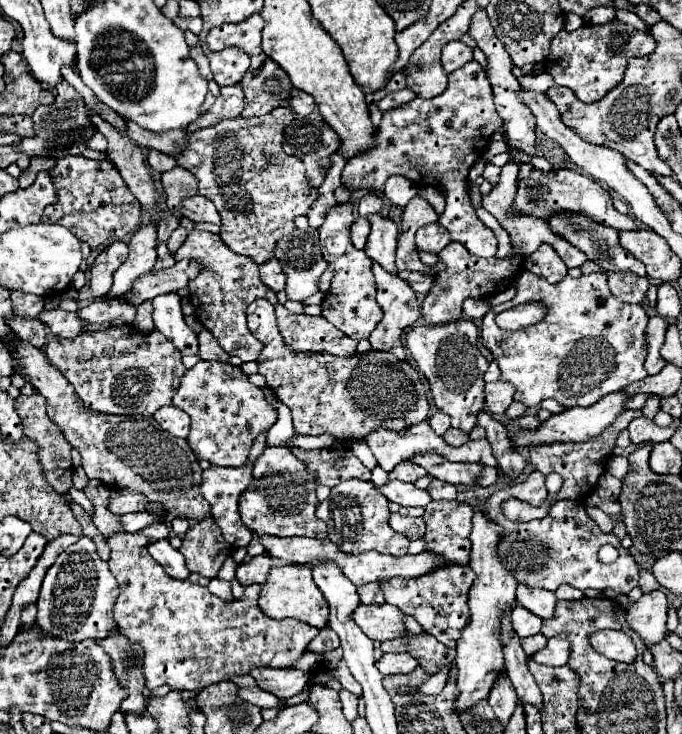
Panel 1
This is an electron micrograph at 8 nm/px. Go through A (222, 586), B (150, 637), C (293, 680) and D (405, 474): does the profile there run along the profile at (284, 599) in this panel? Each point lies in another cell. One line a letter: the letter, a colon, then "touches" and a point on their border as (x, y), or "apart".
A: apart
B: touches (282, 617)
C: apart
D: apart

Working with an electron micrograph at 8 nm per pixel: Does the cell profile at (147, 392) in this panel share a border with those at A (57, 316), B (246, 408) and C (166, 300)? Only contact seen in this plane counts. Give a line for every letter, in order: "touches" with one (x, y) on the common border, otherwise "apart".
A: touches (67, 337)
B: touches (177, 386)
C: touches (169, 340)

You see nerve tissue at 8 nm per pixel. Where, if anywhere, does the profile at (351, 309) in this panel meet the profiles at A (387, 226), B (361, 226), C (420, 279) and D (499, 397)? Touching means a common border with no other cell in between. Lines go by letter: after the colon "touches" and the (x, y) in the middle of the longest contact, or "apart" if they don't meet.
A: touches (367, 255)
B: touches (350, 238)
C: apart
D: apart

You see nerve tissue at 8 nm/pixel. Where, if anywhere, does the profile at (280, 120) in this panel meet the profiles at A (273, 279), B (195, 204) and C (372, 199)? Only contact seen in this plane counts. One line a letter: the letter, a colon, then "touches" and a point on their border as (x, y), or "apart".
A: touches (267, 260)
B: touches (213, 205)
C: apart

